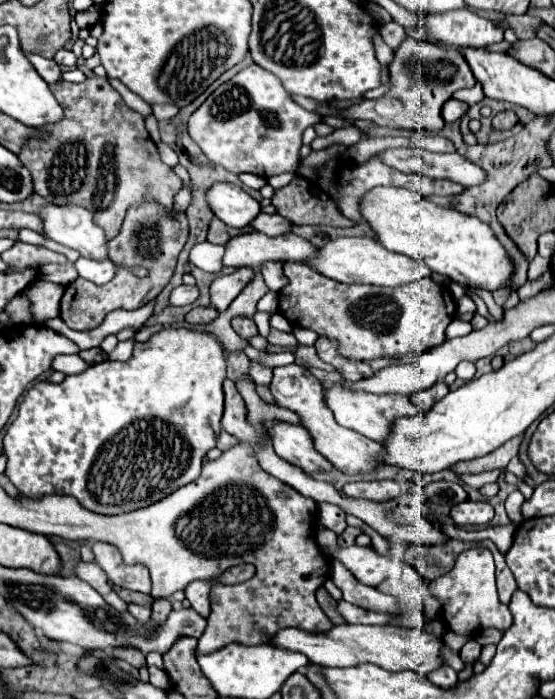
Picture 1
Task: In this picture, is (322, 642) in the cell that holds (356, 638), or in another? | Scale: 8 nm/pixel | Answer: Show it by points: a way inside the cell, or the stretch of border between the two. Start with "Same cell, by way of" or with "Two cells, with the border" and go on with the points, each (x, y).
Same cell, by way of (349, 644)

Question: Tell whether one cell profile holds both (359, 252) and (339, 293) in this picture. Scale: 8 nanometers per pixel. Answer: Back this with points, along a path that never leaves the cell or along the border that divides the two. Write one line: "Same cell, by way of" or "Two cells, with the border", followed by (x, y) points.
Two cells, with the border (307, 263), (309, 267), (314, 268), (320, 274), (344, 284), (369, 284), (395, 288), (412, 285), (422, 278), (430, 277)

